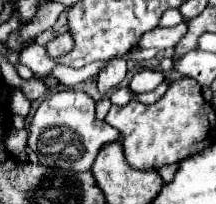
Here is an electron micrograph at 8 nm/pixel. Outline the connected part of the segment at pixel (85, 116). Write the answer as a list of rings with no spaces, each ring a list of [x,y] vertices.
[[[59,91],[55,95],[47,95],[37,107],[29,125],[27,145],[37,153],[41,165],[87,171],[93,165],[99,149],[105,143],[113,143],[117,139],[119,131],[95,117],[95,101],[87,93]]]

